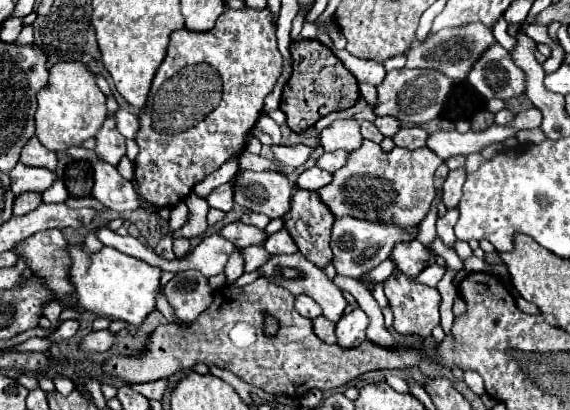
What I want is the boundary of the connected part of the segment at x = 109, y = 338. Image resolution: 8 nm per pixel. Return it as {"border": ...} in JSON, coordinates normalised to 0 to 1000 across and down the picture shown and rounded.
{"border":[[[177,805],[177,810],[160,810],[149,820],[149,829],[142,834],[139,854],[146,863],[156,863],[156,859],[188,859],[198,839],[205,834],[205,815],[191,810],[191,805]]]}

